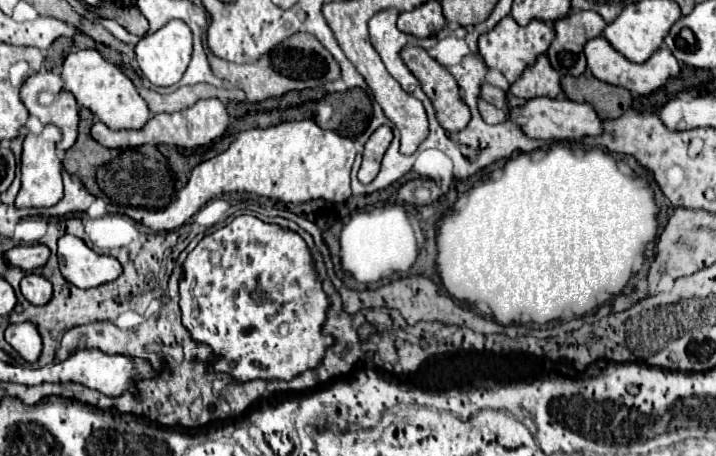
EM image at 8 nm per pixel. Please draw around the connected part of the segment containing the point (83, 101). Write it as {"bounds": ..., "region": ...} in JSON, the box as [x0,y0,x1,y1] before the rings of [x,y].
{"bounds":[63,50,149,130],"region":[[[75,50],[63,62],[63,82],[79,106],[89,108],[111,130],[139,130],[149,120],[147,102],[139,96],[133,82],[111,62],[107,62],[97,50]]]}

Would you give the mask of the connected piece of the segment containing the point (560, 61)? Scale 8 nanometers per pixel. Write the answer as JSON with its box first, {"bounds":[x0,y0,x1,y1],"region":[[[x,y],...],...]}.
{"bounds":[547,10,607,76],"region":[[[589,10],[571,12],[567,18],[557,20],[555,22],[557,36],[547,50],[551,66],[561,76],[567,74],[581,76],[587,70],[583,46],[587,40],[601,36],[605,26],[607,22],[597,12],[589,12]]]}

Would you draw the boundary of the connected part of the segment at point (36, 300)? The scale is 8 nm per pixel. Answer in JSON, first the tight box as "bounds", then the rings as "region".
{"bounds":[21,274,53,306],"region":[[[27,274],[21,280],[21,294],[25,296],[27,302],[31,302],[35,306],[43,306],[53,296],[53,288],[51,288],[51,282],[45,280],[43,276]]]}

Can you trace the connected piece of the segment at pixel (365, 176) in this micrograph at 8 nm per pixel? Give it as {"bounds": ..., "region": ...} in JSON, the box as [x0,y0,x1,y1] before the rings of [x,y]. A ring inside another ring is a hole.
{"bounds":[359,126,393,184],"region":[[[381,126],[371,134],[371,138],[365,144],[363,164],[361,164],[361,170],[359,170],[359,182],[361,184],[373,182],[373,178],[379,174],[383,154],[389,148],[391,140],[393,140],[393,130],[389,126]]]}

